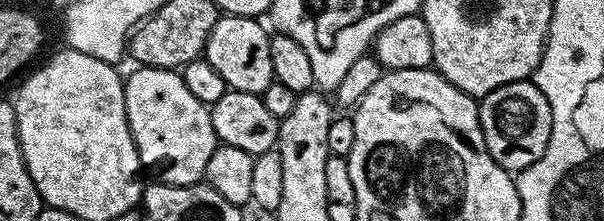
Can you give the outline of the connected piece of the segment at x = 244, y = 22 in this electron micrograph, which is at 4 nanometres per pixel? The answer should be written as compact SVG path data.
M221 16L210 32L203 57L208 59L214 72L222 76L229 90L262 95L274 80L274 60L270 58L272 39L262 23L255 18Z

